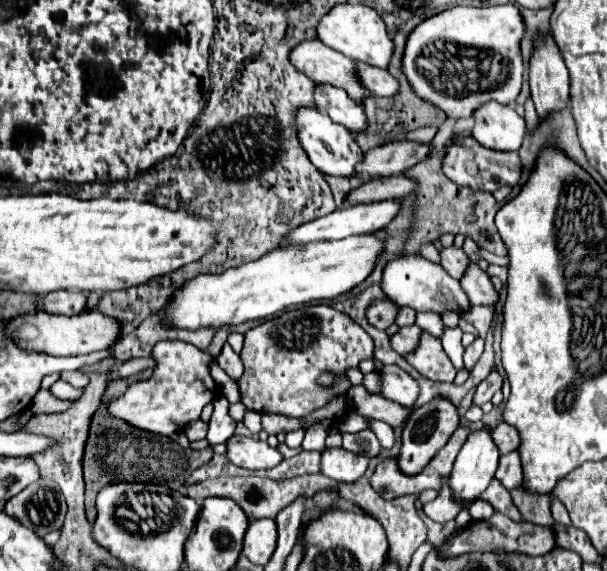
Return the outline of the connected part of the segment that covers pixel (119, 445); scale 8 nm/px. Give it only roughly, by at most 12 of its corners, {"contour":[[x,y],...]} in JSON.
{"contour":[[128,378],[108,384],[84,452],[86,518],[106,484],[178,490],[212,448],[122,428],[106,412]]}

